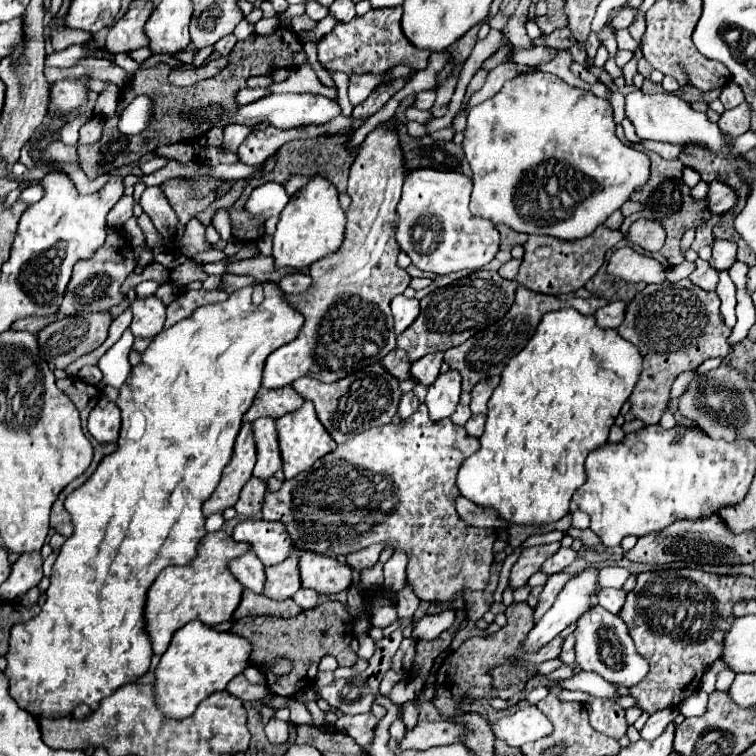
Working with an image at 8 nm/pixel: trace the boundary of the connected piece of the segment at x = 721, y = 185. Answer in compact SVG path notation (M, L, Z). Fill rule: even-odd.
M713 180L709 184L709 194L707 194L707 202L709 202L709 210L711 214L723 214L727 210L731 210L737 204L737 192L727 186L725 182Z

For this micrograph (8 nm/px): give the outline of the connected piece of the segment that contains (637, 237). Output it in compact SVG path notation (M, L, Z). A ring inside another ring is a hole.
M640 218L634 224L634 229L630 229L630 241L647 252L659 252L663 242L665 242L665 230L657 220Z

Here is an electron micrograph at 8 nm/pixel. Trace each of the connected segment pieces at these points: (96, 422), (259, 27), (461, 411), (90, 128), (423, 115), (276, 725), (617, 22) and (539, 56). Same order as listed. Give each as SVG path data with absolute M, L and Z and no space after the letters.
M103 398L91 410L89 422L87 422L87 430L97 442L107 444L107 442L115 442L117 440L119 424L121 424L121 412L119 412L117 404Z
M273 16L273 18L261 18L257 24L255 24L255 32L257 34L271 34L273 30L277 30L277 26L279 26L279 20Z
M461 392L461 400L457 404L457 410L451 416L451 422L463 426L469 418L471 418L471 412L469 412L469 392Z
M93 118L89 120L81 132L79 132L79 144L93 144L101 138L101 120L99 118Z
M411 106L411 108L407 108L407 118L413 120L413 122L419 122L419 124L427 124L427 122L433 118L433 114L431 114L431 112L425 112L425 110L419 110L419 108L415 108L415 106Z
M269 720L267 726L265 726L265 734L267 734L267 740L271 744L285 744L287 738L289 738L289 728L287 728L287 722L283 720Z
M621 8L613 18L611 18L611 22L613 22L613 28L615 30L619 30L619 28L629 28L629 24L633 22L633 10L631 8Z
M531 46L531 48L511 48L511 56L509 60L515 64L527 64L527 66L535 66L535 64L543 64L549 62L551 58L555 58L555 52L547 52L545 46Z

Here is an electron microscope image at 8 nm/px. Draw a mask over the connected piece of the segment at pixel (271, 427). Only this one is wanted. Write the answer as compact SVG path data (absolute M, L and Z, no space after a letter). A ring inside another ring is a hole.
M257 418L251 422L253 438L257 444L257 464L253 470L255 478L267 480L275 472L281 470L281 456L277 446L277 432L273 418Z

